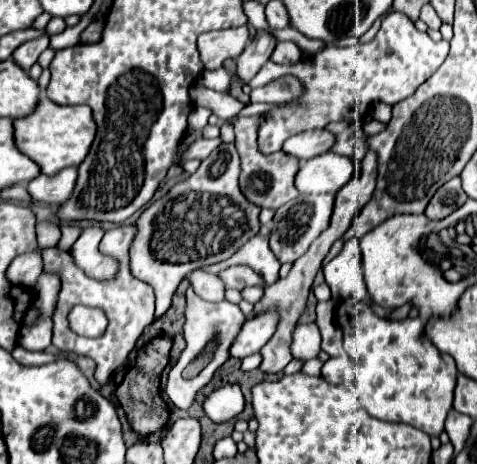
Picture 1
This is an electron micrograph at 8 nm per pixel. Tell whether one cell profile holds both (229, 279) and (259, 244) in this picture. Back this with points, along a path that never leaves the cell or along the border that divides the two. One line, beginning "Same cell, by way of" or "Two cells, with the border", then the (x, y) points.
Two cells, with the border (219, 274), (233, 266), (248, 266), (258, 275), (262, 276), (267, 286)

